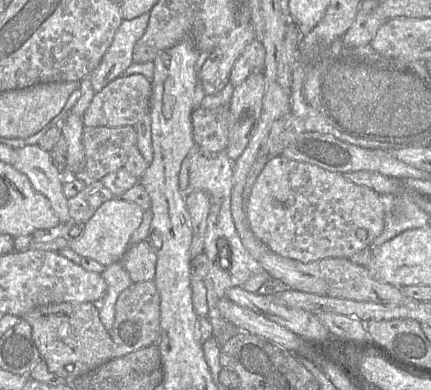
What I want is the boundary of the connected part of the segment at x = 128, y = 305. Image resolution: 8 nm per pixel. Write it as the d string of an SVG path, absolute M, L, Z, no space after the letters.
M154 281L133 283L116 302L115 320L109 334L114 342L113 357L119 358L140 348L156 345L160 338L160 296Z

